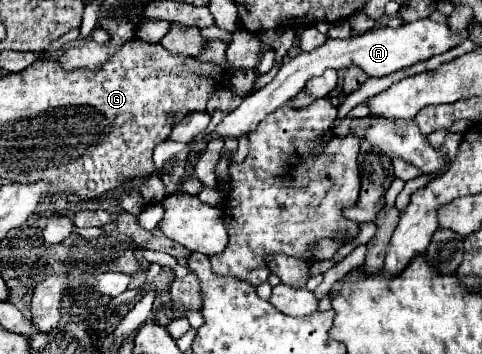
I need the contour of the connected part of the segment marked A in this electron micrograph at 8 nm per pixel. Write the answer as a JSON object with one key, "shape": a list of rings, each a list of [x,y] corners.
{"shape":[[[430,19],[406,23],[396,29],[382,27],[382,29],[362,33],[362,35],[352,35],[350,39],[328,39],[324,45],[320,45],[318,49],[314,49],[310,53],[300,53],[296,57],[284,59],[276,77],[262,89],[244,97],[240,107],[236,107],[230,113],[224,113],[222,121],[214,127],[214,131],[204,135],[204,143],[210,143],[214,139],[240,139],[240,137],[248,135],[252,129],[256,129],[256,125],[264,117],[268,117],[278,107],[282,107],[288,99],[292,99],[296,93],[300,93],[300,89],[306,85],[308,77],[322,75],[324,69],[346,69],[350,65],[358,65],[368,77],[386,77],[402,67],[408,67],[418,61],[426,61],[434,55],[440,55],[440,53],[452,49],[454,45],[458,45],[460,41],[462,39],[456,37],[448,29],[448,25],[440,25]]]}

